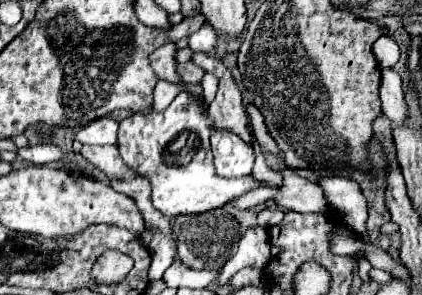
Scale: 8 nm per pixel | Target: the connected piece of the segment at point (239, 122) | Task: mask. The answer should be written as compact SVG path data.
M194 52L190 62L216 74L220 80L218 94L210 102L210 108L208 108L208 114L214 120L214 128L218 126L220 130L234 132L246 144L252 146L252 134L248 130L248 116L246 116L246 110L242 104L242 94L230 76L230 70L220 60L216 60L204 52Z

